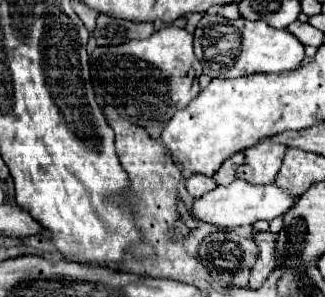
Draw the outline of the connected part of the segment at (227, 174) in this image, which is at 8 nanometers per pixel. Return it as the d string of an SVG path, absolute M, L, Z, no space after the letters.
M237 152L237 154L233 154L231 158L227 158L227 160L221 164L219 172L215 172L217 184L231 184L233 178L235 178L235 174L237 174L237 168L243 164L243 158L245 158L243 152Z

